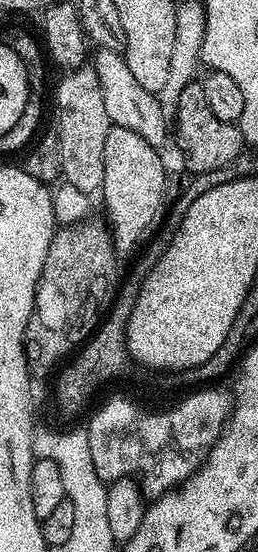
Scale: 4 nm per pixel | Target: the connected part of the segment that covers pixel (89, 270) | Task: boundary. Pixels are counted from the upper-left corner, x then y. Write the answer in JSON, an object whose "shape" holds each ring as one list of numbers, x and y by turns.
{"shape":[[87,217,79,223,59,226,52,237,52,245,48,245,48,257,44,257,44,269,40,269,40,277,36,284,34,311,28,317,28,325,22,338,26,368,30,370,31,376,46,375,50,370,53,372,63,360,73,355,98,330,119,294,118,262,120,261,114,250,114,241,109,226,101,218,100,220,94,218]]}

